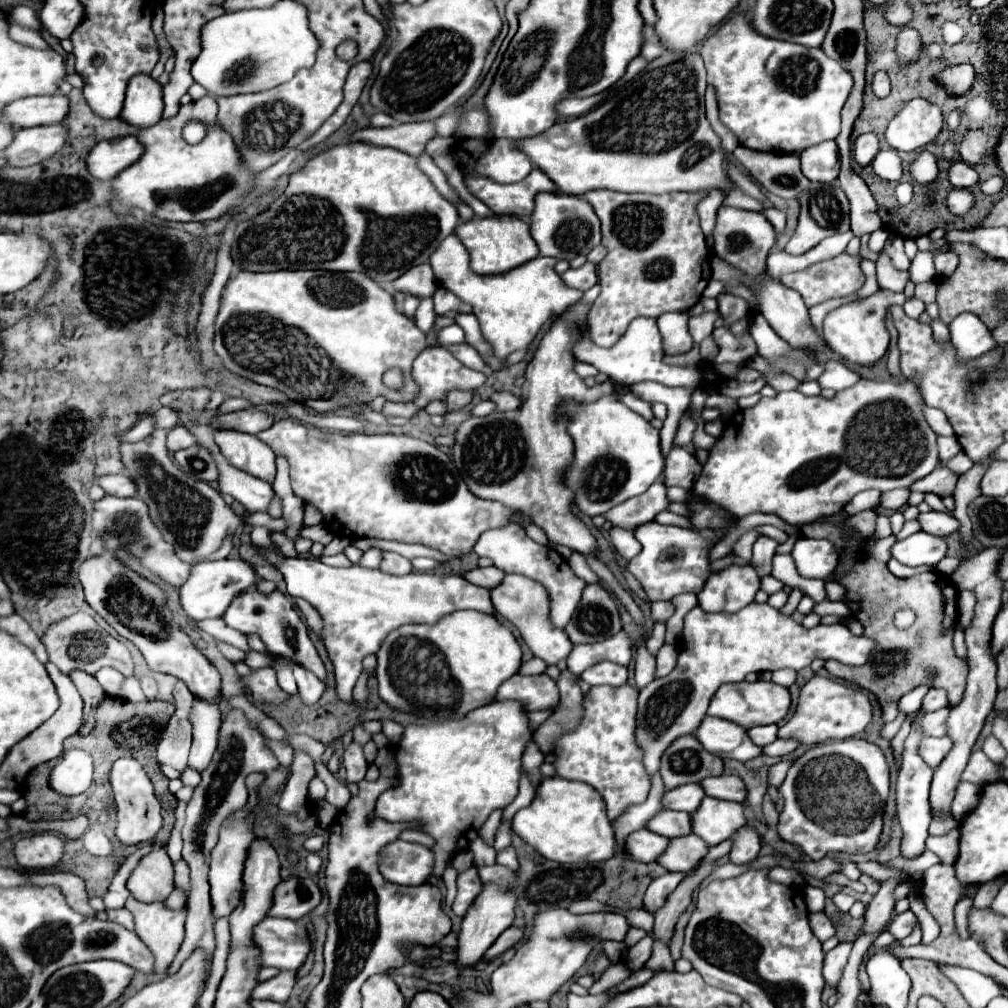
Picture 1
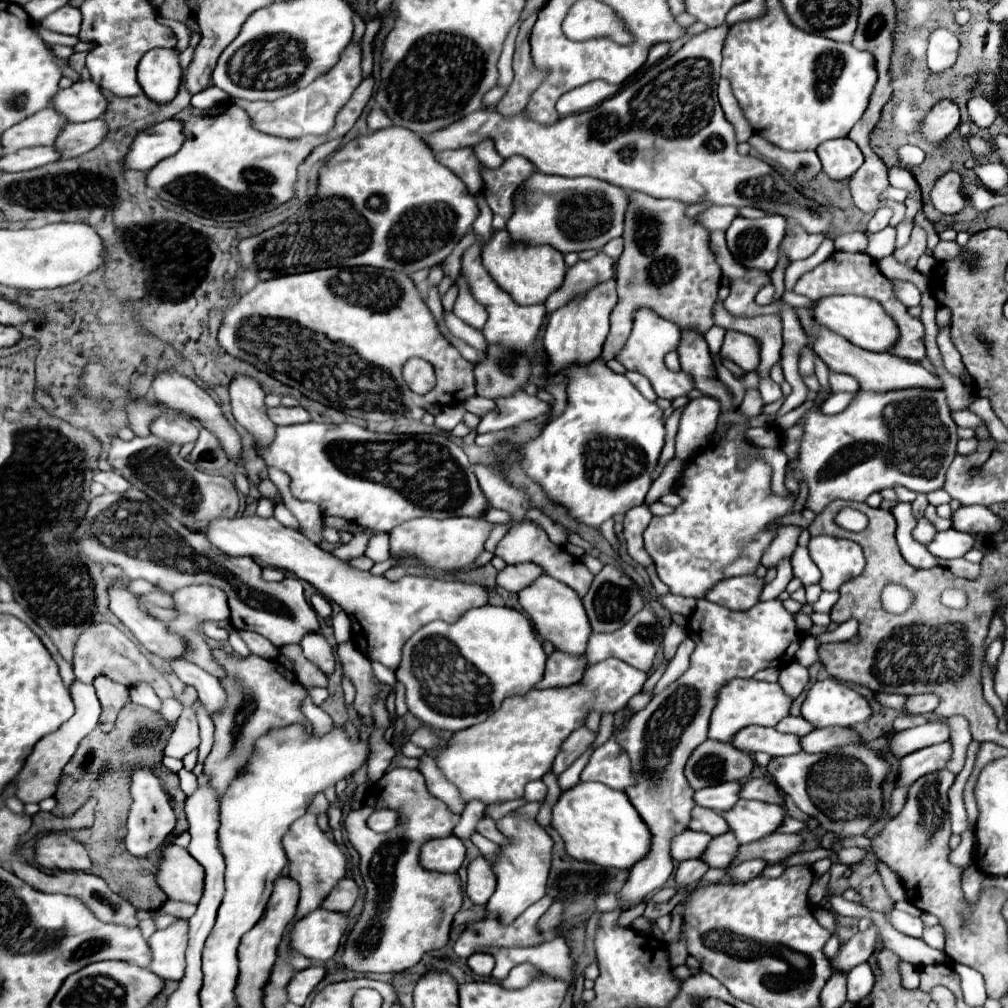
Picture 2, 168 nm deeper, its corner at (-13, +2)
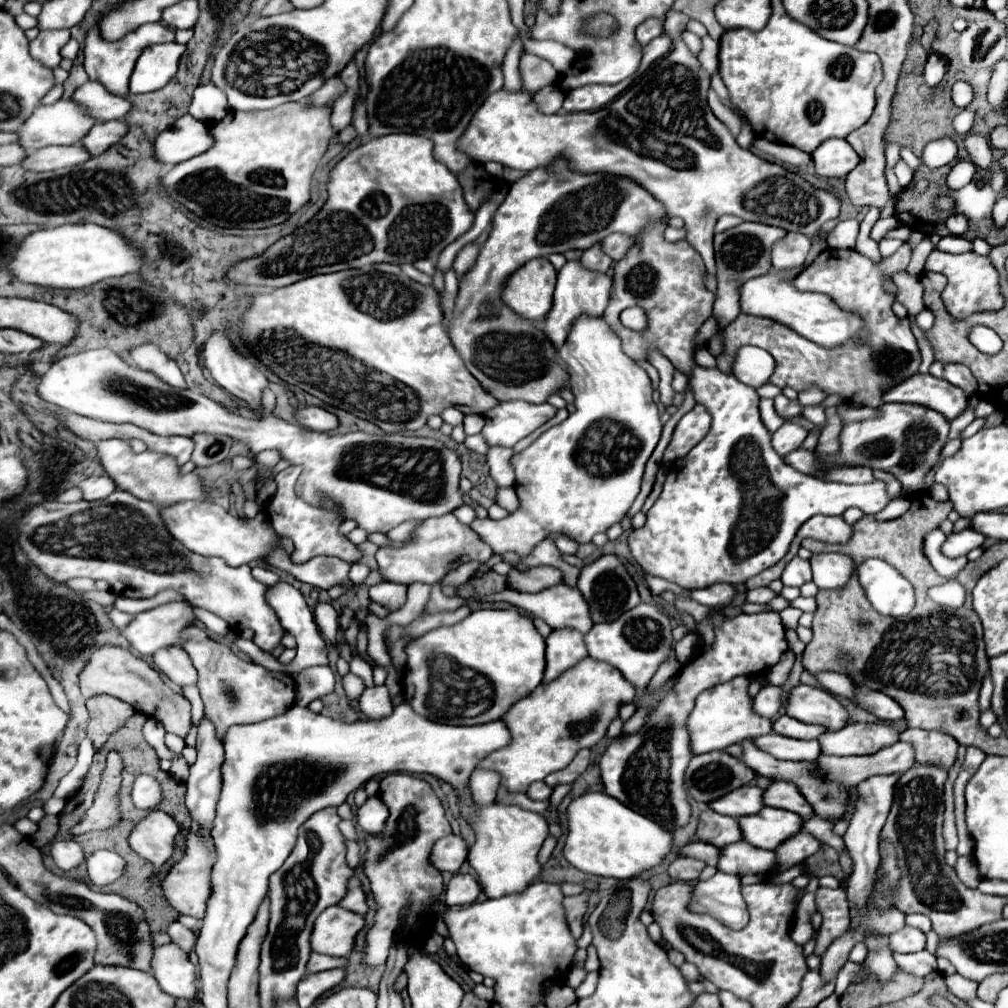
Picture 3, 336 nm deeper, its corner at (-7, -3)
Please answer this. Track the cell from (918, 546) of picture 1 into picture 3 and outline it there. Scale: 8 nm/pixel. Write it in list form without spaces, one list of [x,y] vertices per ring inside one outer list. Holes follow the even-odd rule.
[[[964,529],[960,533],[952,533],[948,537],[948,541],[942,547],[942,553],[946,557],[960,557],[960,555],[968,555],[972,549],[980,547],[986,541],[986,535],[976,531],[976,529]]]

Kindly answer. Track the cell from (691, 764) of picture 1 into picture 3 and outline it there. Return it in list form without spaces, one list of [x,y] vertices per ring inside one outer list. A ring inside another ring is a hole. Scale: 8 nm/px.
[[[712,751],[692,757],[686,769],[686,785],[690,789],[688,793],[696,801],[710,803],[742,785],[748,785],[754,775],[756,773],[740,759],[728,755],[726,751]]]

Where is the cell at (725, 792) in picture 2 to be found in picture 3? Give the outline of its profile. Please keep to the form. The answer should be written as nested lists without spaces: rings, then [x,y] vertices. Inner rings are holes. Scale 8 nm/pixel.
[[[744,785],[740,789],[734,789],[726,797],[720,797],[718,801],[712,801],[710,807],[714,811],[722,813],[722,815],[732,815],[732,817],[758,813],[764,807],[762,793],[764,793],[764,789],[760,789],[756,785]]]

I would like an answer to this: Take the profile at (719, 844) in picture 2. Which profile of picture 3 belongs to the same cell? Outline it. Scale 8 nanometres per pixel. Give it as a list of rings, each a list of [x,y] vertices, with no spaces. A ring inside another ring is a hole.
[[[746,841],[722,847],[722,857],[718,869],[734,875],[768,875],[776,867],[776,853],[768,849],[758,849]]]

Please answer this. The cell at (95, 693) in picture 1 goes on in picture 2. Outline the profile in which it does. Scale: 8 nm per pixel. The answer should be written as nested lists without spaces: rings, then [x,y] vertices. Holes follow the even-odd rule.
[[[96,676],[94,678],[94,688],[96,688],[98,700],[102,704],[102,714],[100,714],[100,724],[98,726],[100,726],[102,732],[110,732],[114,728],[116,714],[120,712],[120,708],[124,704],[130,702],[128,688],[124,684],[112,682],[106,676]]]

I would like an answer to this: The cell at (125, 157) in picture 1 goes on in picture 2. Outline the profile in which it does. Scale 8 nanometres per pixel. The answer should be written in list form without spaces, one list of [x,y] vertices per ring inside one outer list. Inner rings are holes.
[[[166,120],[154,124],[152,128],[140,132],[134,138],[130,150],[124,156],[124,166],[130,170],[148,172],[160,160],[176,154],[180,150],[182,138],[184,136],[180,134],[178,120]]]

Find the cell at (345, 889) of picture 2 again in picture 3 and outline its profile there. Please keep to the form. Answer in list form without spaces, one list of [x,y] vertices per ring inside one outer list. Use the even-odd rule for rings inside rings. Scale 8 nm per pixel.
[[[352,877],[348,881],[348,893],[346,897],[340,901],[340,905],[344,909],[350,909],[354,913],[360,913],[360,915],[366,915],[368,913],[368,903],[366,903],[366,893],[362,891],[362,885],[356,877]]]

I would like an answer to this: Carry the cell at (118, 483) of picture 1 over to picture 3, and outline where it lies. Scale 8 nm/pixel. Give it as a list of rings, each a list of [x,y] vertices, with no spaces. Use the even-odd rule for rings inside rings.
[[[92,475],[86,481],[82,481],[78,489],[82,491],[84,501],[100,501],[106,499],[116,489],[116,485],[108,475]]]

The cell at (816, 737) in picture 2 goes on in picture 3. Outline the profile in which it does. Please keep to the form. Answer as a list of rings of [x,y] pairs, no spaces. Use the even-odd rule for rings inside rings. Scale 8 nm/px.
[[[852,723],[818,737],[824,755],[872,755],[900,737],[900,729],[888,723]]]

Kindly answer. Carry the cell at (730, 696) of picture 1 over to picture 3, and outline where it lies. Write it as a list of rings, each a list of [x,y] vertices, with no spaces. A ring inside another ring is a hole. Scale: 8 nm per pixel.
[[[736,677],[728,683],[706,689],[698,695],[696,707],[688,715],[686,729],[690,733],[692,755],[702,755],[716,749],[726,749],[732,743],[740,743],[746,737],[760,737],[772,731],[772,721],[752,713],[752,699],[748,697],[748,679]]]

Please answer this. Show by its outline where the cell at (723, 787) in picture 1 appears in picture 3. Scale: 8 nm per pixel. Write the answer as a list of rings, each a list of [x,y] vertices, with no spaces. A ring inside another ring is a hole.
[[[772,781],[764,793],[766,793],[764,805],[768,807],[778,807],[778,809],[782,807],[786,811],[798,813],[804,819],[810,819],[814,815],[814,809],[810,807],[810,803],[804,799],[800,789],[790,781]]]

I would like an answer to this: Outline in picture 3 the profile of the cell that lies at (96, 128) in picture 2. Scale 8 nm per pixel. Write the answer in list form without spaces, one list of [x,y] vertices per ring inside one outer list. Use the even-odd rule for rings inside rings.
[[[104,121],[94,125],[88,137],[84,137],[82,145],[86,145],[86,149],[90,149],[92,155],[100,155],[108,151],[112,145],[116,145],[126,135],[126,131],[128,131],[126,121]]]

